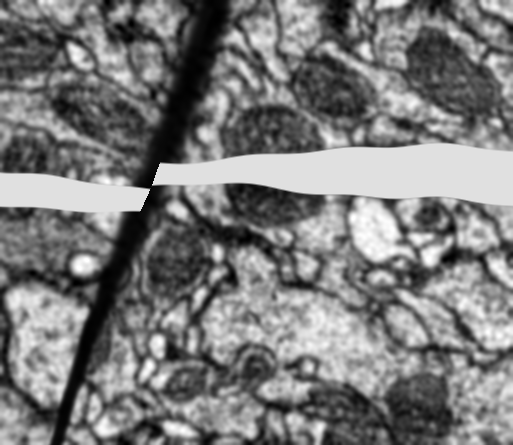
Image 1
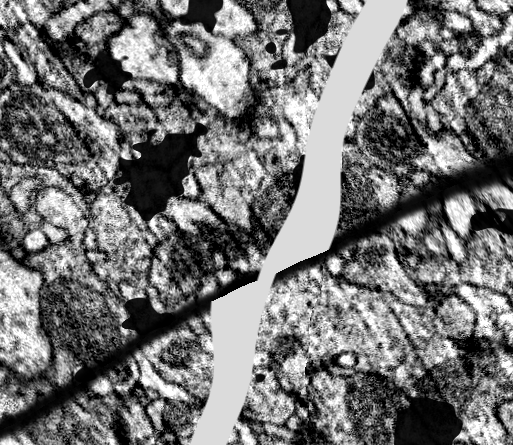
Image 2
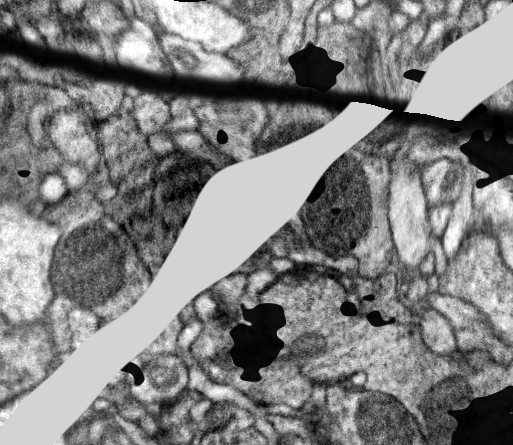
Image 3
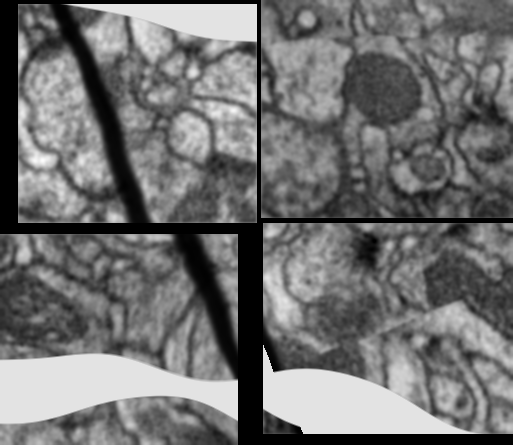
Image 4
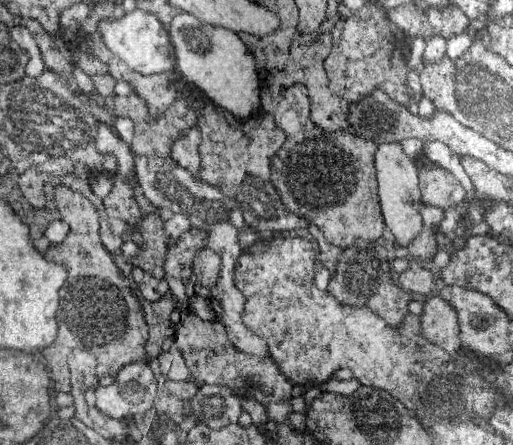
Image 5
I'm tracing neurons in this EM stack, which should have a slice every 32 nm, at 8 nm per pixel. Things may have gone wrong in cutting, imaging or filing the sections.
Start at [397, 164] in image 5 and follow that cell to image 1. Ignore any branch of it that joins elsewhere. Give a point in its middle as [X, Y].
[374, 229]

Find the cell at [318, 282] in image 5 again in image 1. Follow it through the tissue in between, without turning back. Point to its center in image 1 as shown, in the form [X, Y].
[287, 265]

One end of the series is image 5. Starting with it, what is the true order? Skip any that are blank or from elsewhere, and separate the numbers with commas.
5, 4, 2, 3, 1

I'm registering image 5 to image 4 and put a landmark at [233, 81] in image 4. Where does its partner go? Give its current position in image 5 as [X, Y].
[477, 269]

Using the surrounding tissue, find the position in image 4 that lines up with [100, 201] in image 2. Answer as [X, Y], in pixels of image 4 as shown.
[86, 434]

